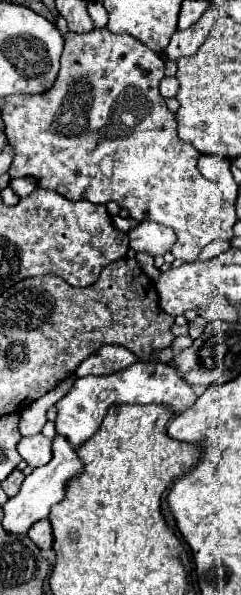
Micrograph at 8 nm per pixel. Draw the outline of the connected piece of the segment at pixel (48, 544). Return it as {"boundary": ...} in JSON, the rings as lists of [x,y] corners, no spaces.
{"boundary":[[[48,519],[36,521],[36,523],[30,527],[28,535],[30,535],[30,539],[32,539],[40,549],[44,549],[44,551],[50,551],[50,549],[52,549],[54,537],[52,537],[52,523],[50,523]]]}

